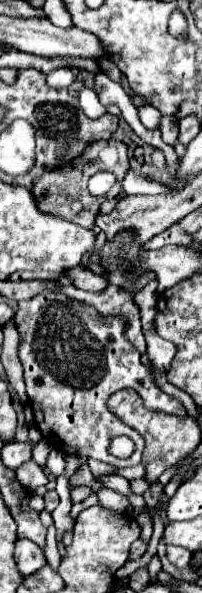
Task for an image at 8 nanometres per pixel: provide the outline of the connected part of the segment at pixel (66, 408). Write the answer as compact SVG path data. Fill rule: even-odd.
M40 292L30 300L22 300L16 306L16 326L20 332L20 346L18 346L18 356L24 366L24 384L26 384L26 394L30 400L30 406L34 410L34 424L42 432L42 436L58 450L64 454L78 454L86 458L94 458L106 464L112 464L116 468L126 468L126 466L136 466L140 464L142 458L142 436L122 424L116 416L112 416L106 410L106 400L122 388L132 388L140 394L144 400L144 406L152 412L164 412L164 414L176 414L176 416L186 416L186 408L164 394L162 390L156 388L152 382L150 370L142 364L140 352L134 348L134 344L126 338L124 330L126 324L120 316L102 316L98 314L92 306L86 306L82 302L70 300L66 294L60 292ZM116 436L128 436L134 444L136 450L130 458L114 458L108 452L108 446L112 438Z

